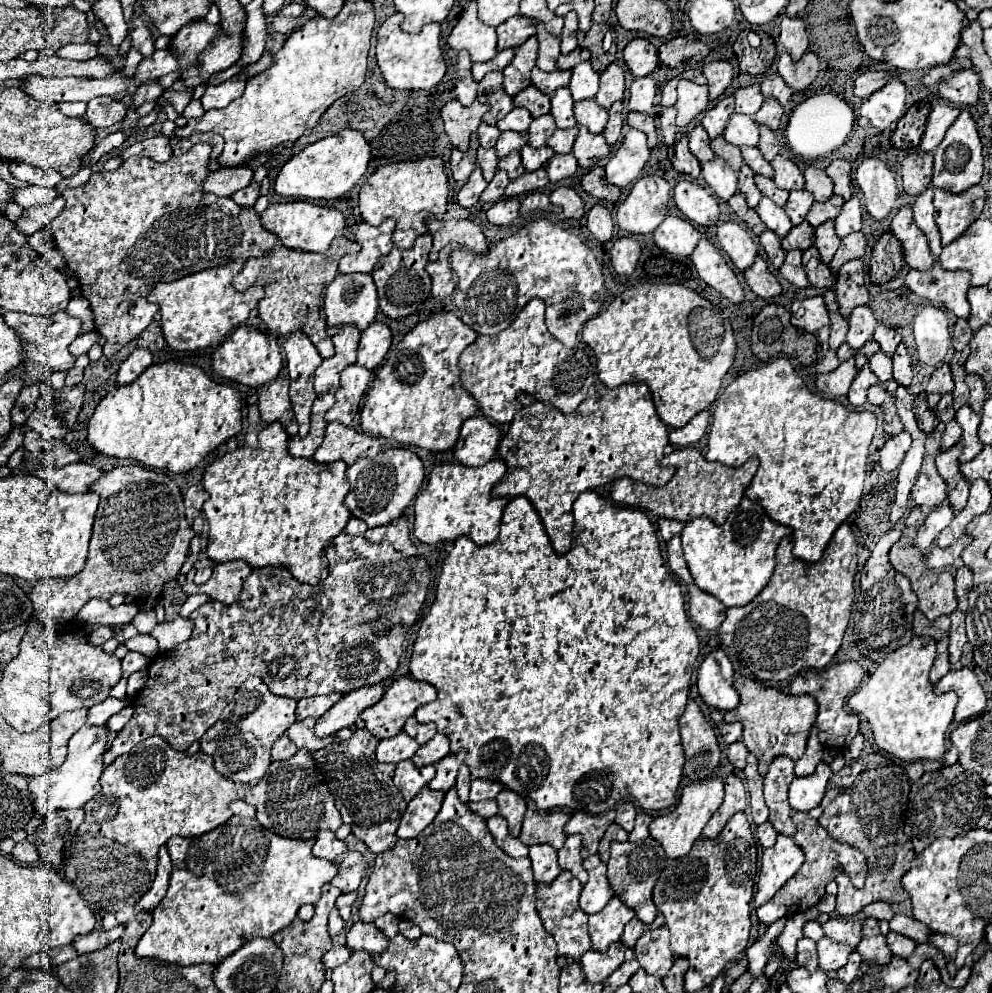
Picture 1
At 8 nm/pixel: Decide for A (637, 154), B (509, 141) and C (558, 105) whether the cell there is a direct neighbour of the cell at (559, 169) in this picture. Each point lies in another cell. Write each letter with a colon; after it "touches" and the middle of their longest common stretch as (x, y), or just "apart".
A: apart
B: apart
C: apart

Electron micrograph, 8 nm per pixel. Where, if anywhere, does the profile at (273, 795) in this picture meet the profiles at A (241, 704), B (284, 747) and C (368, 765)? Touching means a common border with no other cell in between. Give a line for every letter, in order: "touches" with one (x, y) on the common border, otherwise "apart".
A: touches (263, 776)
B: touches (286, 759)
C: touches (327, 787)

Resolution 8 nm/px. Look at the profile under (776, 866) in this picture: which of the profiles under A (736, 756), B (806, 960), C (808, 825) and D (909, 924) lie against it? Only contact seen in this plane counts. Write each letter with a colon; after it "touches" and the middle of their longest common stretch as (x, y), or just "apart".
A: apart
B: apart
C: touches (794, 873)
D: apart

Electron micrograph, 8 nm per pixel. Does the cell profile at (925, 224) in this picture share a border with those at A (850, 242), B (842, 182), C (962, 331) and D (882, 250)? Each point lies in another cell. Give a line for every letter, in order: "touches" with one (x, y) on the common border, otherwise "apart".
A: apart
B: apart
C: apart
D: apart

